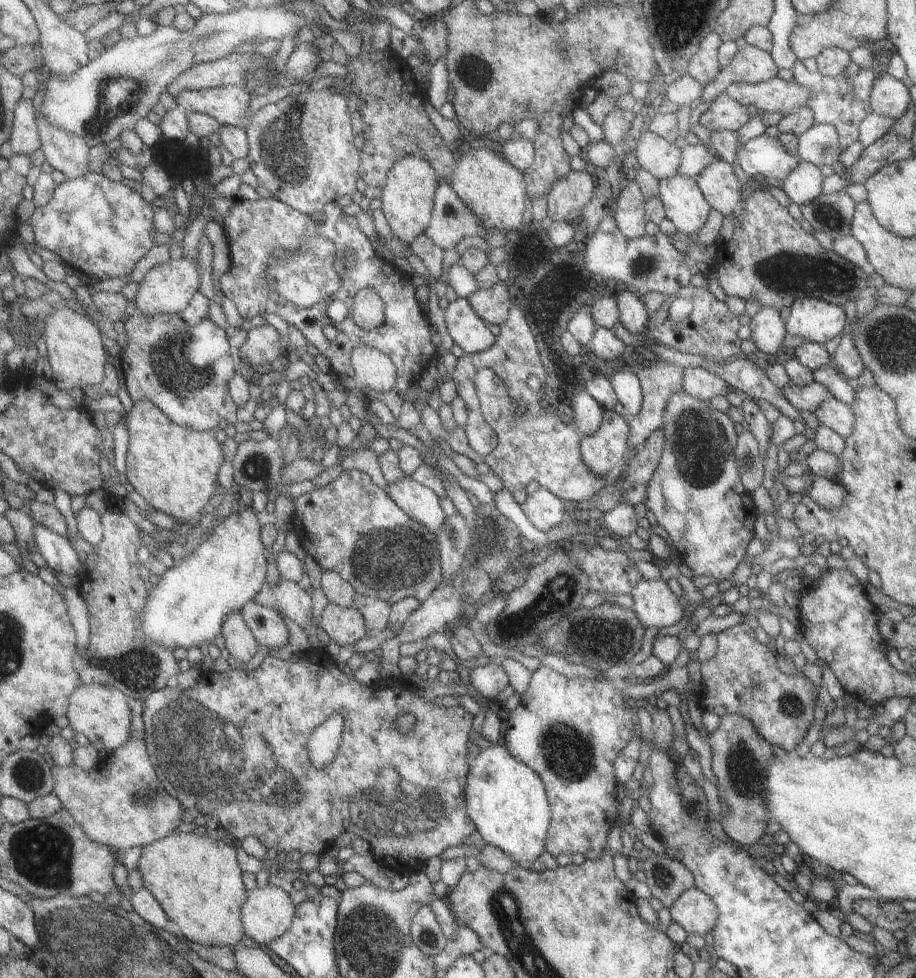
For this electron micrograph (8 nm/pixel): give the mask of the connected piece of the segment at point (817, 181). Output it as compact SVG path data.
M800 160L798 166L784 179L782 188L791 202L802 206L820 196L825 177L821 167Z

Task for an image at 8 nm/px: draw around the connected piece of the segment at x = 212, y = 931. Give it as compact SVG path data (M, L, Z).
M178 830L147 845L138 867L142 869L146 888L154 893L166 909L167 915L191 941L213 947L234 948L243 943L242 940L247 935L243 923L243 908L250 892L244 884L245 870L240 866L238 845L230 846L210 832L199 836Z

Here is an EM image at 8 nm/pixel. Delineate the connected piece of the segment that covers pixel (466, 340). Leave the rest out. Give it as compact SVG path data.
M468 297L458 298L445 310L446 323L455 344L467 353L486 351L497 338L488 330L488 324L472 308Z

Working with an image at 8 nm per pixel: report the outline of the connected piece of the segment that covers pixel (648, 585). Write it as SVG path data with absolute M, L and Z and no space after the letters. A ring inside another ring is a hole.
M642 578L631 593L631 609L646 629L674 625L686 616L687 608L682 608L678 596L668 587L667 581L661 578Z

